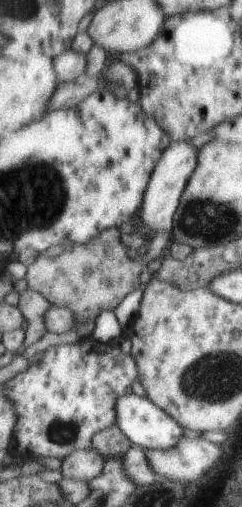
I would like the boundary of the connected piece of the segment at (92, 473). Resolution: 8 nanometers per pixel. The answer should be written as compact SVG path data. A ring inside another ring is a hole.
M81 449L70 454L61 465L61 474L76 481L95 480L104 471L107 459L95 449Z

